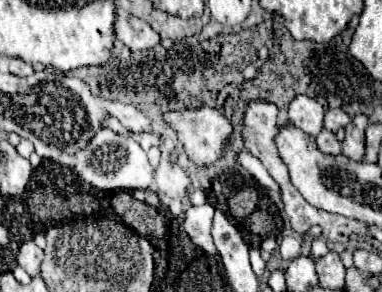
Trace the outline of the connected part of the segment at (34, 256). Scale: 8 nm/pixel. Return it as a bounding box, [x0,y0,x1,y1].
[17,242,43,276]

